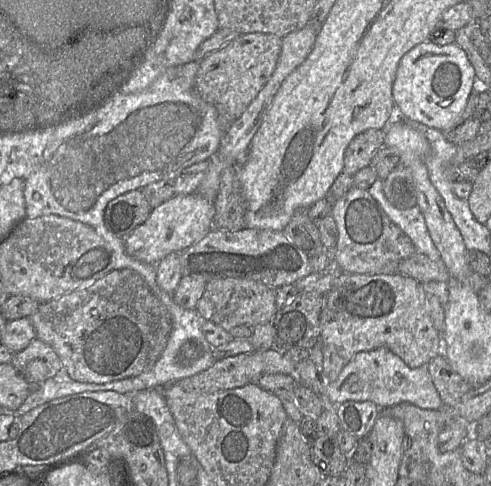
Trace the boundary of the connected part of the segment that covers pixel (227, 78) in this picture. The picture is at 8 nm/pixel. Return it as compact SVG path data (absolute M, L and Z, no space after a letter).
M244 33L198 60L199 67L194 88L216 109L223 135L272 76L281 52L281 45L282 37L274 34Z

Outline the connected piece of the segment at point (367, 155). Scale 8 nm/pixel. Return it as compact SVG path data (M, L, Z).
M367 129L357 134L349 143L344 156L344 172L354 176L370 166L377 150L384 145L384 130Z

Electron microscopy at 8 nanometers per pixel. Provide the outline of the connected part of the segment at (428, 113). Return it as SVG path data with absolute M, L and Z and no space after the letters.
M428 39L399 61L392 83L393 101L403 118L444 131L462 115L474 82L475 71L463 49L456 43L437 45Z

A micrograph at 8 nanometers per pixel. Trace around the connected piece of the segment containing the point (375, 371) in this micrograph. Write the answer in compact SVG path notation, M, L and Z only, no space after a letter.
M385 347L357 353L348 360L335 381L326 379L326 394L334 405L346 401L370 401L380 409L409 403L426 410L441 410L444 404L426 367L410 368Z

